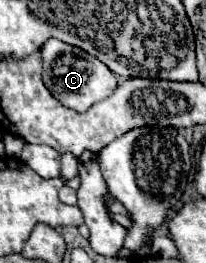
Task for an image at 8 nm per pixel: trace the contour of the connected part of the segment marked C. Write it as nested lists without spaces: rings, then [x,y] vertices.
[[[48,39],[40,51],[42,51],[42,65],[44,65],[44,71],[42,71],[44,85],[62,105],[74,111],[80,111],[80,113],[88,111],[96,101],[110,97],[118,87],[114,73],[106,65],[100,65],[96,57],[92,57],[90,53],[84,53],[80,47],[68,45],[60,39]]]

